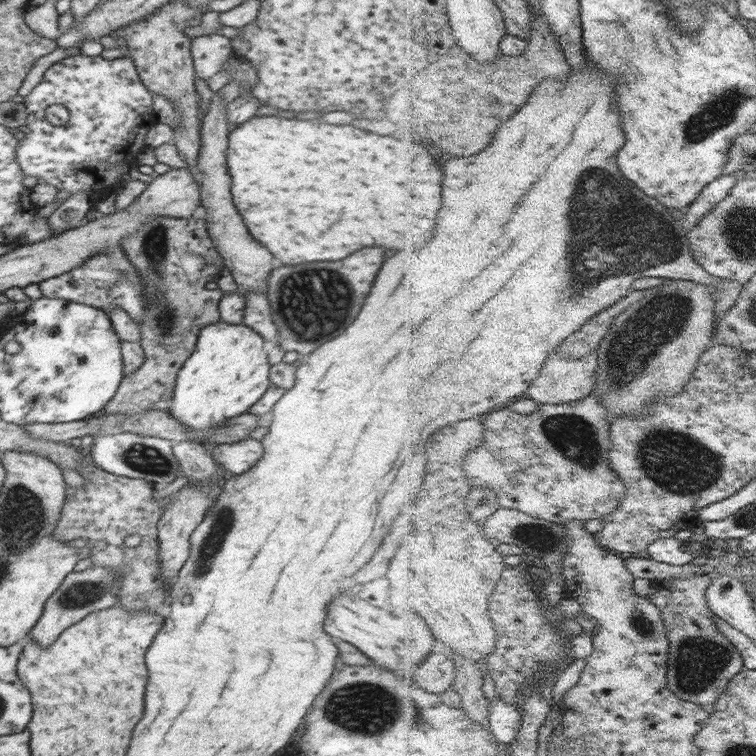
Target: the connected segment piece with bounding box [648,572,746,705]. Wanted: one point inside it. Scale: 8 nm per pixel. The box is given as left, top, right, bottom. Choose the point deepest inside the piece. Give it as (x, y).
(704, 661)

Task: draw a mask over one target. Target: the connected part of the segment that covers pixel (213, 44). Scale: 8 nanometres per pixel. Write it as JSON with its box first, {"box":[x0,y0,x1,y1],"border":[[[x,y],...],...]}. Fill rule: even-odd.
{"box":[190,34,234,80],"border":[[[220,34],[198,36],[190,45],[195,76],[208,80],[223,70],[223,64],[234,53],[231,40]]]}

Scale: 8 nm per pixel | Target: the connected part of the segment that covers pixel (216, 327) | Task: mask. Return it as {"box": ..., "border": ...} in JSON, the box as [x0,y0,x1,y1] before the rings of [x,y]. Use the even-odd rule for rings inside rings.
{"box":[167,320,271,431],"border":[[[220,320],[202,327],[197,334],[195,349],[177,372],[173,394],[170,396],[170,407],[167,409],[169,415],[190,428],[207,431],[226,426],[225,422],[228,419],[246,413],[271,385],[268,348],[267,341],[243,322],[228,324]]]}

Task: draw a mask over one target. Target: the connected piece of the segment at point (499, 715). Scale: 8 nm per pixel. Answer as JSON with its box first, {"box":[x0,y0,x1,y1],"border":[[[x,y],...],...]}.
{"box":[490,696,523,745],"border":[[[502,696],[490,705],[490,722],[493,737],[499,742],[513,745],[522,734],[523,711],[520,707],[509,703]]]}

